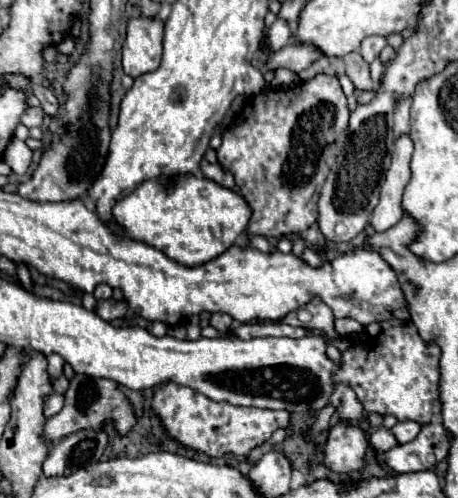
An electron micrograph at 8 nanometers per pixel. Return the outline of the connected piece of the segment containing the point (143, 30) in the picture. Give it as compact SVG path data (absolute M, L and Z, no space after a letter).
M146 17L130 19L126 41L122 47L122 65L126 75L136 79L142 73L150 73L160 65L162 35L162 21Z

